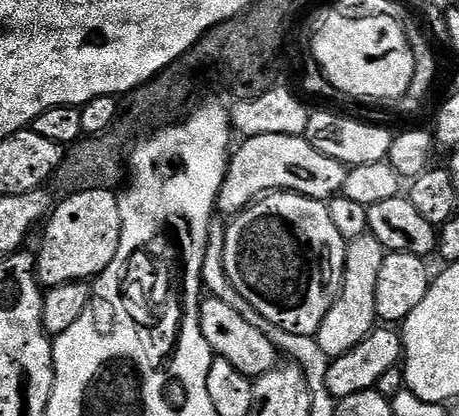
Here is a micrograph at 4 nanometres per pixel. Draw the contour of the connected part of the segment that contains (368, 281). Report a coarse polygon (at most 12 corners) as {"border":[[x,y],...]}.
{"border":[[350,240],[343,284],[313,342],[328,360],[377,326],[385,248]]}

